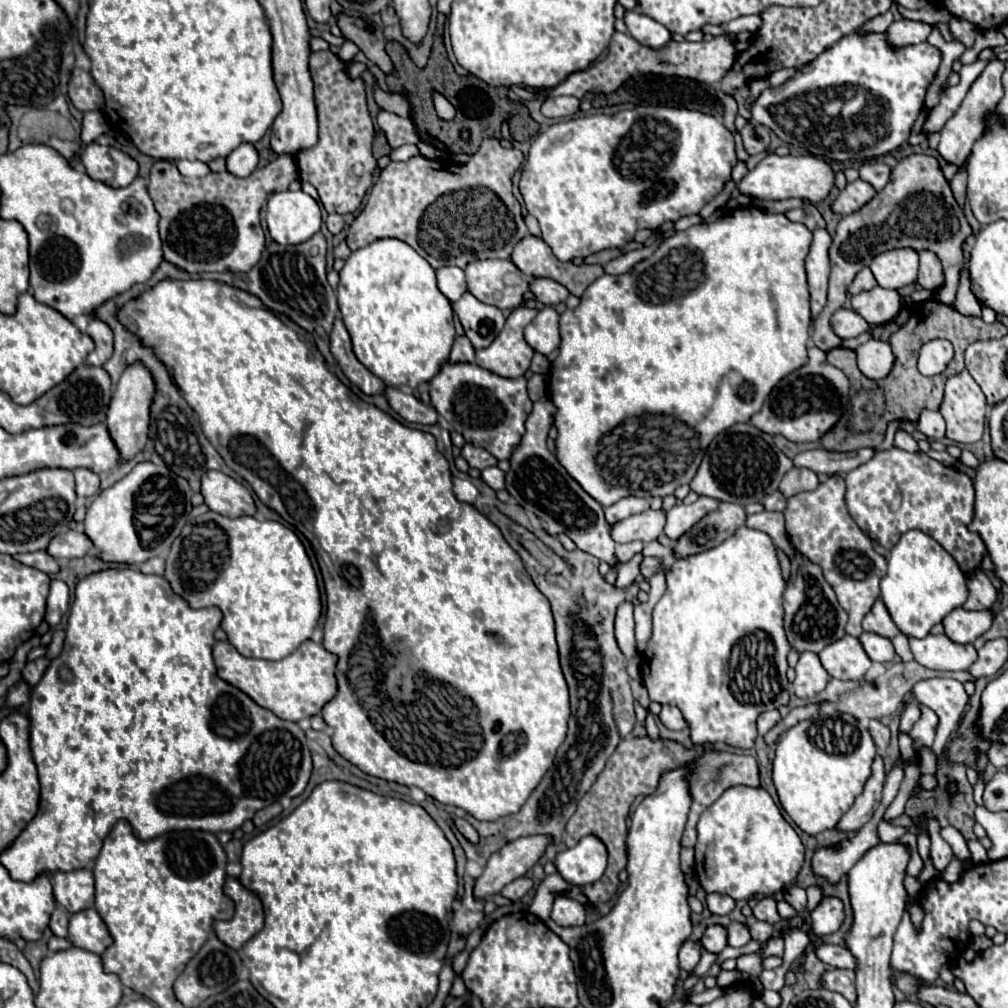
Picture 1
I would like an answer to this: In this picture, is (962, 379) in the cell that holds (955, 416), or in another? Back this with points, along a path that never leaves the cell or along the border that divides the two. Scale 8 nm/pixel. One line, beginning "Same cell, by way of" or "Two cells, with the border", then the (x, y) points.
Same cell, by way of (964, 398)

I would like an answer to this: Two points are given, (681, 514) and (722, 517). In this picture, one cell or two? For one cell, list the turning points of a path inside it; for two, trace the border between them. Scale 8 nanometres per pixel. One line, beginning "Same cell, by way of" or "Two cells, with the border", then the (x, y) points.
Two cells, with the border (672, 543), (676, 542), (682, 535), (685, 535), (700, 519), (715, 511), (715, 508), (719, 507), (719, 502)

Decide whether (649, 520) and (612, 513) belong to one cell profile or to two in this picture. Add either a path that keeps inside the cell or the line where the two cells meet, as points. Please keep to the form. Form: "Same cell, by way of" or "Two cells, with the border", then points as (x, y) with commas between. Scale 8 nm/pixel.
Two cells, with the border (609, 526), (613, 526), (614, 523), (621, 522), (622, 519), (627, 519), (632, 515), (637, 515), (638, 513), (643, 513), (644, 511), (651, 509)

